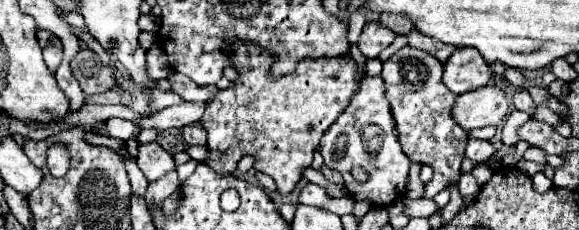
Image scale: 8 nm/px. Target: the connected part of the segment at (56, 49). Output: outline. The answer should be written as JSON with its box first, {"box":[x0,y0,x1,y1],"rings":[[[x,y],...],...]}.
{"box":[37,29,63,71],"rings":[[[37,29],[37,39],[39,39],[39,45],[43,49],[43,59],[47,63],[47,67],[51,71],[57,71],[59,63],[61,63],[61,57],[63,57],[63,43],[57,35],[53,35],[51,31],[45,31],[45,29]]]}

